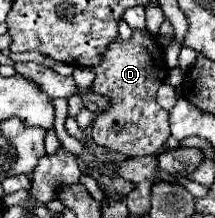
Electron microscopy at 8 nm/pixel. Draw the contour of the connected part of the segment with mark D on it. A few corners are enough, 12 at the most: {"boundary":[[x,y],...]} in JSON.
{"boundary":[[147,28],[107,46],[93,94],[109,100],[95,144],[123,158],[159,150],[169,112],[163,48]]}

